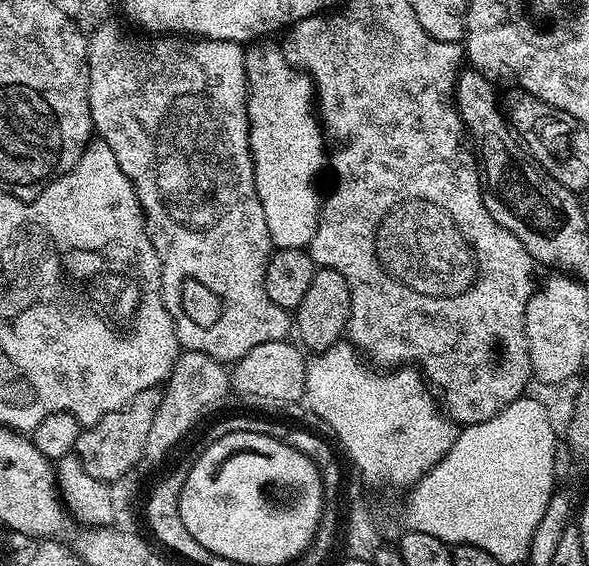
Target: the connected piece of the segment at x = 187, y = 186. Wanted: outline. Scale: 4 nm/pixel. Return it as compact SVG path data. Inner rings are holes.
M105 21L93 28L88 35L88 50L86 52L86 60L90 62L90 112L92 113L92 121L94 122L94 130L97 138L102 139L108 145L108 149L112 149L112 154L116 156L116 161L120 164L120 169L124 169L124 177L128 177L128 181L132 181L132 185L136 189L136 197L142 206L142 212L146 218L146 228L150 234L152 245L156 249L156 253L160 257L160 265L162 266L162 296L164 297L164 305L168 309L168 313L174 322L176 329L176 337L179 344L187 351L199 351L200 353L208 353L208 357L219 359L224 364L230 365L235 361L244 357L244 353L248 353L248 349L256 349L256 345L264 345L264 341L280 341L289 336L292 331L292 315L289 310L280 305L276 305L276 301L272 301L272 297L268 297L268 289L264 289L264 273L266 266L272 254L272 244L270 234L268 233L268 221L264 221L264 209L260 205L260 197L256 193L256 181L254 180L254 158L250 152L250 118L248 117L248 109L246 108L246 52L243 44L233 43L232 41L220 41L219 39L199 39L197 37L187 37L184 35L171 35L169 33L134 33L138 35L129 35L126 31L121 31L113 21Z

